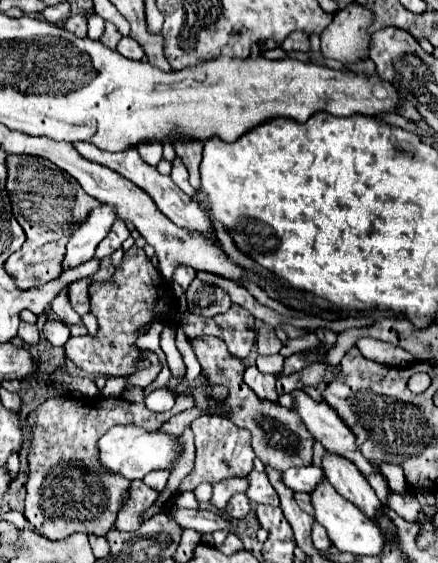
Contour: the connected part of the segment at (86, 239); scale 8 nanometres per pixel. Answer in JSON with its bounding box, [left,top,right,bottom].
[63,205,117,269]

